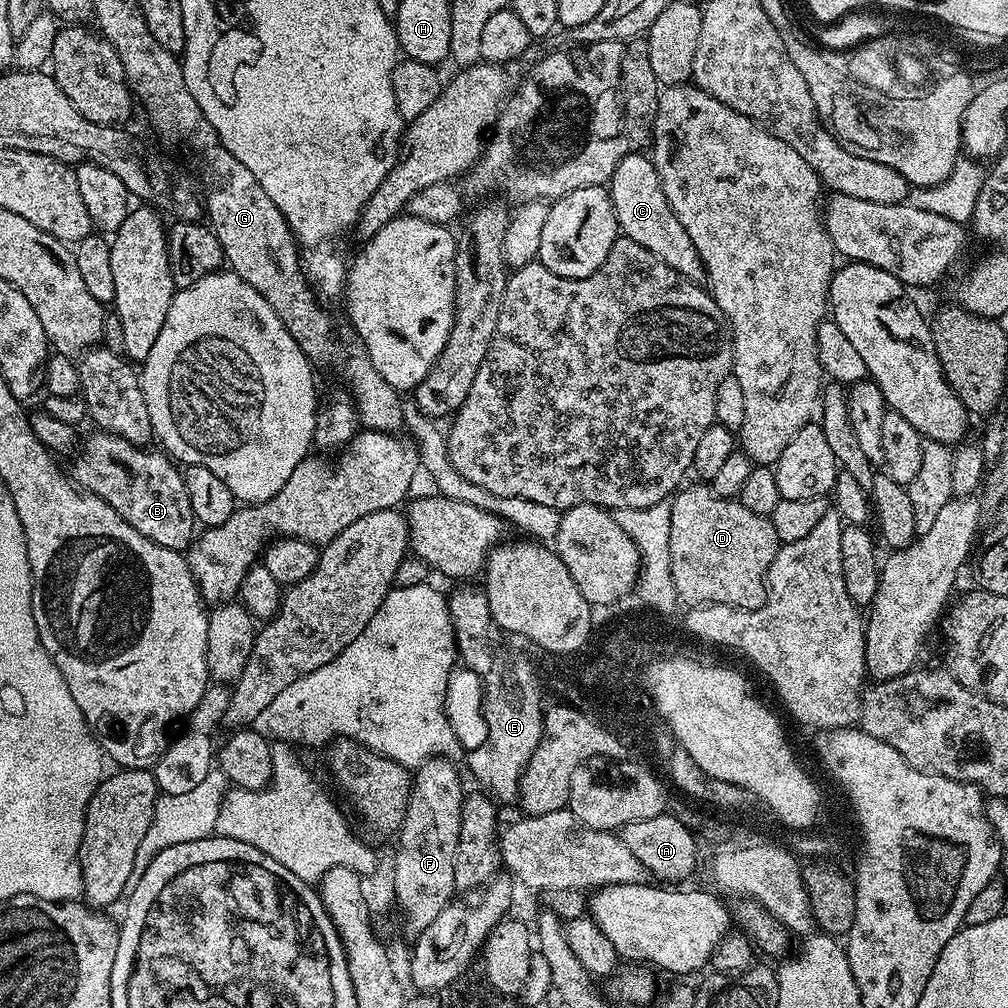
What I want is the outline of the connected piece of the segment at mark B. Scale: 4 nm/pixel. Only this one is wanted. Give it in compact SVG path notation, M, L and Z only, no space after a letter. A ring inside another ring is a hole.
M96 430L93 433L93 436L85 438L84 445L80 448L81 456L72 464L70 476L76 487L101 496L122 519L130 522L134 530L138 530L138 534L150 538L150 542L158 542L158 546L183 553L191 545L198 528L190 506L190 494L184 485L183 471L163 451L151 452L151 447L131 444L109 432Z

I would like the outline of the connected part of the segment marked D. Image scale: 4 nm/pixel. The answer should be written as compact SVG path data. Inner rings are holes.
M700 482L695 483L696 484L692 485L689 483L687 486L681 487L670 500L672 505L672 509L670 510L670 570L674 574L674 586L676 587L677 597L679 597L683 603L685 600L685 605L688 606L726 604L730 608L761 608L764 604L766 594L768 593L768 571L782 543L774 530L771 519L760 514L753 514L750 510L746 510L746 506L742 506L739 499L719 496L717 492L712 491L711 487L705 486Z

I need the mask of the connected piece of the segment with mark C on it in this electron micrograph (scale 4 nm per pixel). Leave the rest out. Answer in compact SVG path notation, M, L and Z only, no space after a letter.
M629 151L628 155L622 158L622 162L618 162L607 185L614 206L617 229L638 242L638 246L646 246L646 250L650 250L654 258L666 262L666 266L678 270L678 274L682 274L687 280L703 281L705 274L702 258L698 250L694 250L690 234L686 234L682 222L678 222L678 214L674 214L674 210L666 202L658 170L647 155L639 156L636 152L639 151Z

